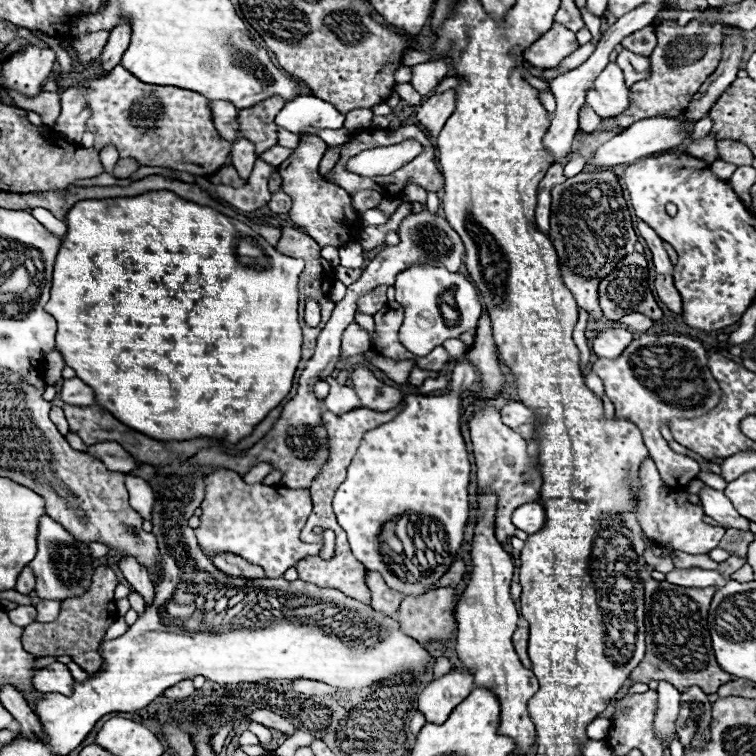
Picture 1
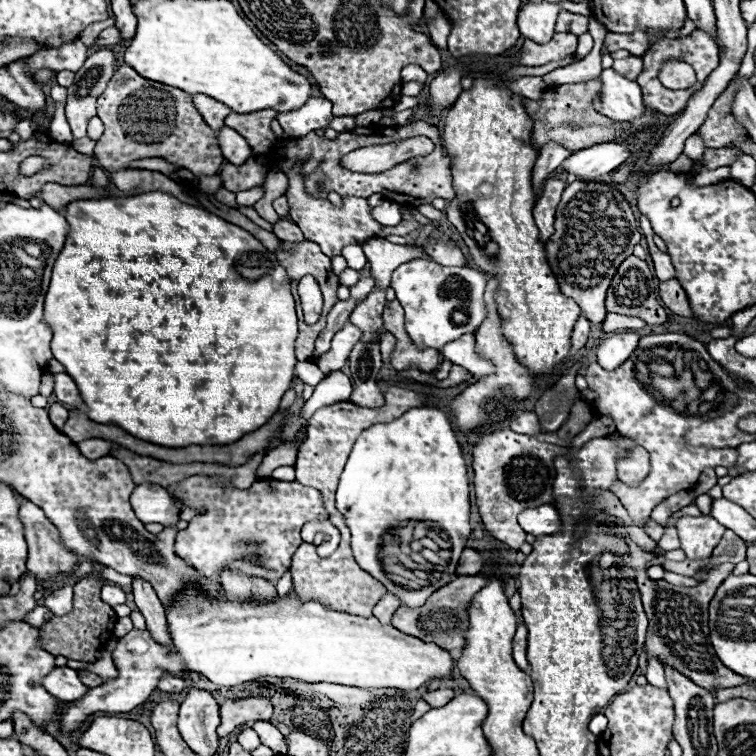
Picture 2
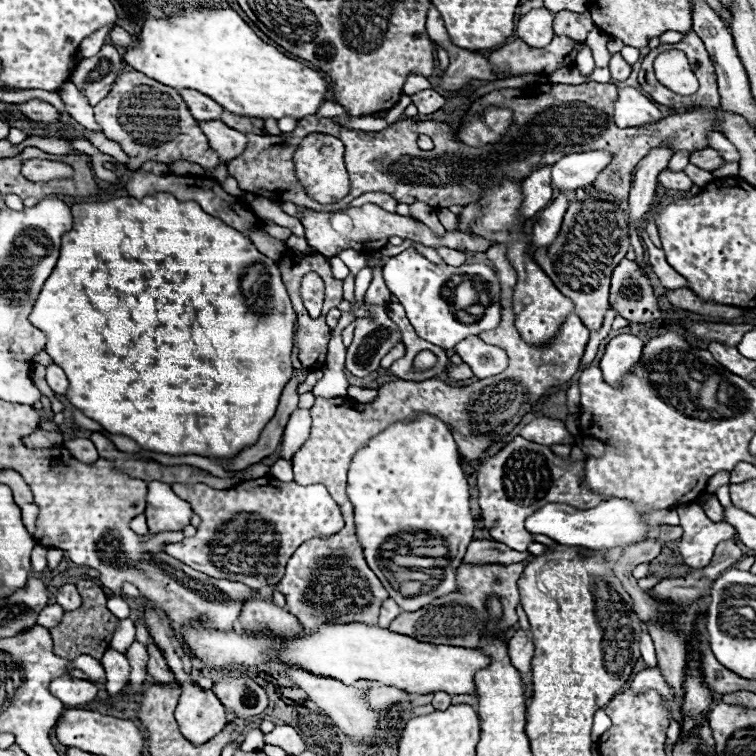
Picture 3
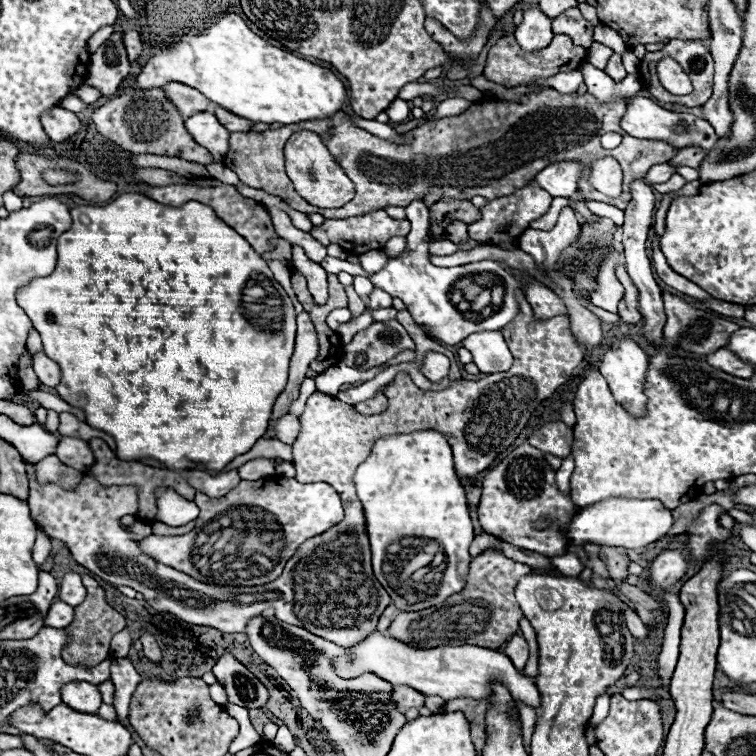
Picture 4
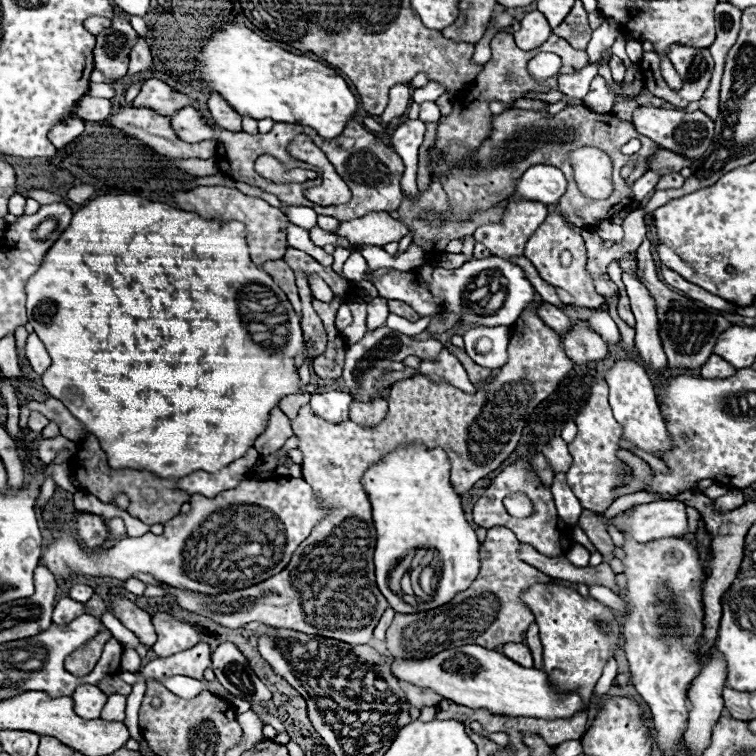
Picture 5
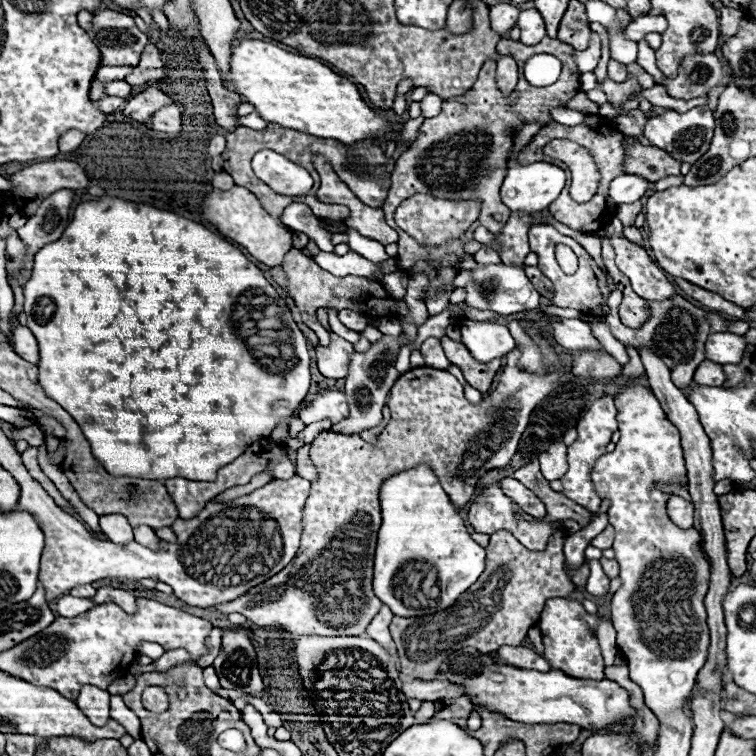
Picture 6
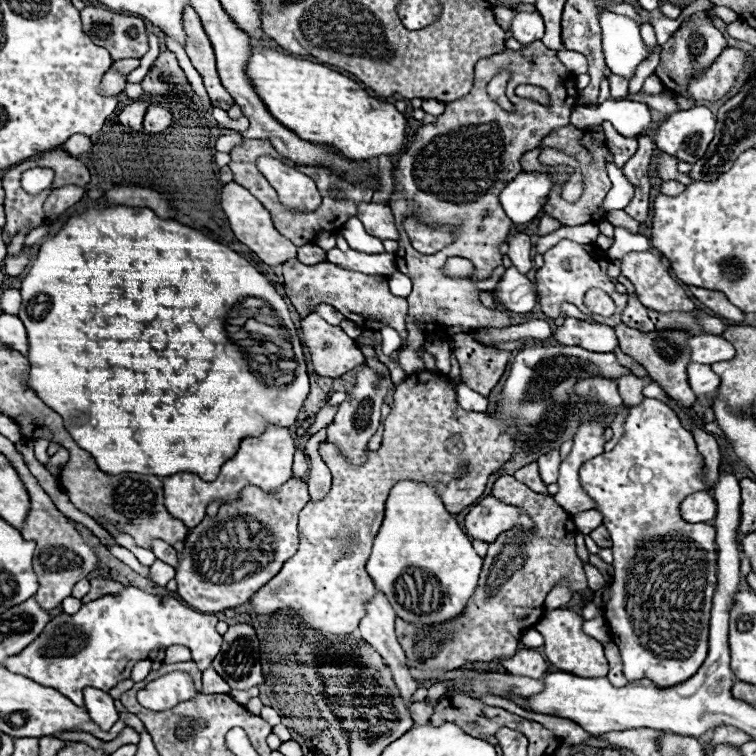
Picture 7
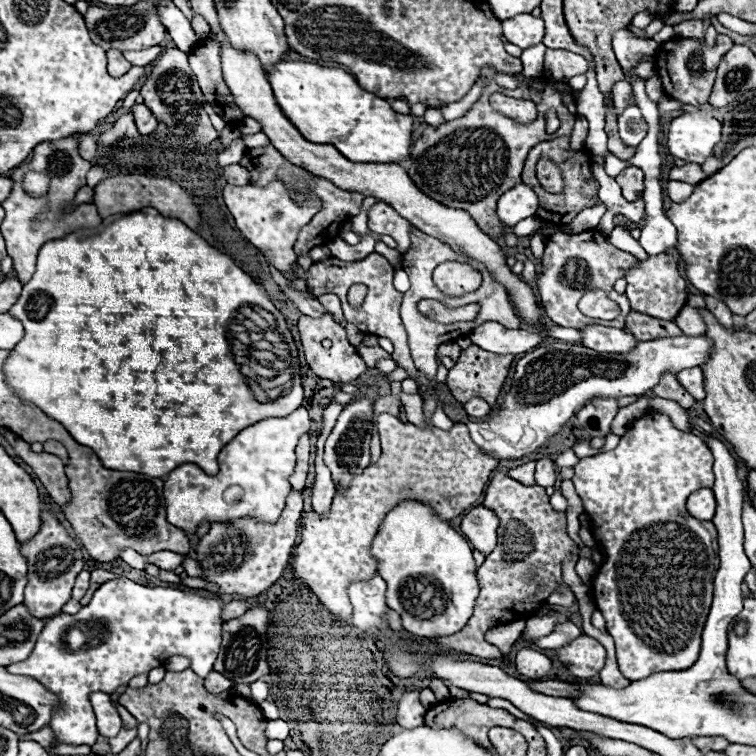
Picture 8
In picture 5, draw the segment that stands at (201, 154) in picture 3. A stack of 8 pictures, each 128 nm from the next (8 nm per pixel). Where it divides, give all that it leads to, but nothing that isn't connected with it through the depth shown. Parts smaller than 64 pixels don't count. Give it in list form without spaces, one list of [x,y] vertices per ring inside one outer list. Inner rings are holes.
[[[124,106],[120,108],[116,114],[112,114],[110,118],[110,124],[124,130],[126,134],[130,134],[132,138],[140,140],[142,144],[150,146],[152,150],[156,150],[158,154],[164,154],[164,156],[170,156],[170,158],[212,158],[214,156],[214,150],[218,146],[218,142],[210,142],[206,140],[204,144],[186,144],[182,142],[174,130],[170,128],[170,118],[168,116],[160,116],[156,112],[152,112],[150,108],[132,108],[132,106]]]

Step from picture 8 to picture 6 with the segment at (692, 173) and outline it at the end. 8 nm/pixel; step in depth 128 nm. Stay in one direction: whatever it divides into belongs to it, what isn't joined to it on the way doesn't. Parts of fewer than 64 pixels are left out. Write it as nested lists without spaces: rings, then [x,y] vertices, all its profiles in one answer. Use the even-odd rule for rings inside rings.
[[[638,142],[624,146],[624,172],[638,174],[650,182],[658,182],[666,176],[680,176],[680,162],[670,158],[668,152],[662,152],[654,146],[642,146]]]

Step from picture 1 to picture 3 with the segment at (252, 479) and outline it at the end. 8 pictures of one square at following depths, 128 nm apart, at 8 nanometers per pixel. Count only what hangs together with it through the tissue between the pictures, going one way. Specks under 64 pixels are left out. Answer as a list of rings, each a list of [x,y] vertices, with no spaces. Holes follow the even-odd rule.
[[[368,264],[366,268],[362,268],[362,270],[358,272],[358,276],[356,276],[356,302],[352,304],[354,308],[358,308],[358,306],[364,304],[364,294],[366,294],[366,290],[368,290],[368,286],[370,286],[372,272],[374,272],[374,266],[372,266],[372,264]],[[342,312],[338,326],[332,330],[332,338],[328,344],[328,360],[324,366],[324,376],[316,382],[314,394],[316,396],[326,396],[326,398],[336,398],[336,396],[346,396],[348,390],[348,380],[344,376],[344,356],[346,356],[346,346],[342,344],[342,330],[352,322],[354,316],[350,312]],[[296,410],[284,428],[280,456],[284,460],[290,460],[294,452],[298,452],[298,448],[306,442],[308,432],[310,432],[310,410]]]

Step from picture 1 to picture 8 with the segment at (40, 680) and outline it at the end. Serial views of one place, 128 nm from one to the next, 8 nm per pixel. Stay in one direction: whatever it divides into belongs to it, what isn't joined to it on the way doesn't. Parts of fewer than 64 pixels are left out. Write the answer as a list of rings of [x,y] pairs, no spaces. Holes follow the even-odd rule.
[[[94,692],[90,696],[90,702],[94,706],[94,712],[96,712],[96,720],[98,720],[98,732],[106,738],[112,738],[120,732],[122,728],[122,720],[116,712],[116,706],[110,698],[110,694],[104,694],[104,692]]]

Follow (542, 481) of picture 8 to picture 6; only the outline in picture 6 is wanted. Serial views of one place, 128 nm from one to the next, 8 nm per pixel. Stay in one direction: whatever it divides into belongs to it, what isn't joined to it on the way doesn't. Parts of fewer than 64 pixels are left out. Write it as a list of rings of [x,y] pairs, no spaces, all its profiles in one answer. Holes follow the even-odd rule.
[[[554,442],[546,452],[540,454],[538,460],[540,460],[540,466],[542,466],[542,474],[548,482],[560,480],[568,470],[566,446],[562,442]]]

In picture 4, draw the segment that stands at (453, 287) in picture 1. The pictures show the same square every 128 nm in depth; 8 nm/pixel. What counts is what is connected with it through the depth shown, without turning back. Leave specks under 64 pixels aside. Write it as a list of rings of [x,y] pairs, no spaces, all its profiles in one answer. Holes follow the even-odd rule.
[[[414,200],[406,206],[406,216],[408,220],[412,222],[412,230],[410,234],[406,236],[406,250],[392,258],[380,272],[376,274],[368,274],[360,268],[360,264],[351,264],[348,261],[343,261],[338,258],[326,256],[322,264],[320,264],[328,273],[338,274],[340,271],[345,271],[352,276],[364,276],[368,280],[372,280],[372,284],[376,288],[382,288],[384,292],[388,292],[392,298],[400,298],[408,312],[412,314],[414,322],[416,324],[424,324],[428,326],[428,334],[434,338],[434,340],[440,340],[444,344],[458,344],[462,342],[466,336],[474,334],[474,332],[482,332],[482,330],[500,330],[504,328],[508,322],[514,320],[514,316],[518,314],[518,302],[516,302],[516,290],[522,290],[522,282],[518,282],[502,264],[494,262],[494,260],[482,260],[482,262],[472,262],[472,264],[464,264],[464,266],[454,266],[454,268],[440,268],[440,266],[434,266],[430,260],[428,260],[428,220],[430,220],[430,214],[428,214],[428,206],[424,204],[424,200]],[[484,272],[490,272],[490,274],[496,274],[502,278],[504,282],[504,302],[500,306],[500,310],[496,314],[492,314],[490,318],[482,320],[482,322],[472,322],[472,320],[466,320],[462,318],[462,312],[458,312],[458,308],[450,302],[450,288],[464,276],[476,276],[476,274],[484,274]]]

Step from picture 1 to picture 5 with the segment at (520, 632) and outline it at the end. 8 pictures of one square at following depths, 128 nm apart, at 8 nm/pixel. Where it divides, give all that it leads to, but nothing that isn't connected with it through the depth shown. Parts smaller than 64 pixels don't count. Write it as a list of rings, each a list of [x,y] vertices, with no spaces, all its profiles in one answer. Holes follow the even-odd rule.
[[[514,642],[504,644],[504,656],[508,656],[510,660],[514,660],[516,664],[520,664],[524,668],[532,668],[534,666],[532,654],[530,654],[526,644],[514,644]]]

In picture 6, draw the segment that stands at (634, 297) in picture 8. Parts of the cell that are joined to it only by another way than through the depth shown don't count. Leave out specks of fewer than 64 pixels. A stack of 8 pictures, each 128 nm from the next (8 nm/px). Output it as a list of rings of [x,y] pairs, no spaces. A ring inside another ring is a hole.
[[[604,232],[604,236],[612,238],[614,250],[616,250],[616,266],[630,278],[630,284],[634,292],[644,300],[668,300],[670,296],[676,296],[676,286],[668,280],[668,276],[658,268],[656,262],[650,260],[648,252],[628,242],[626,238],[612,236]]]

